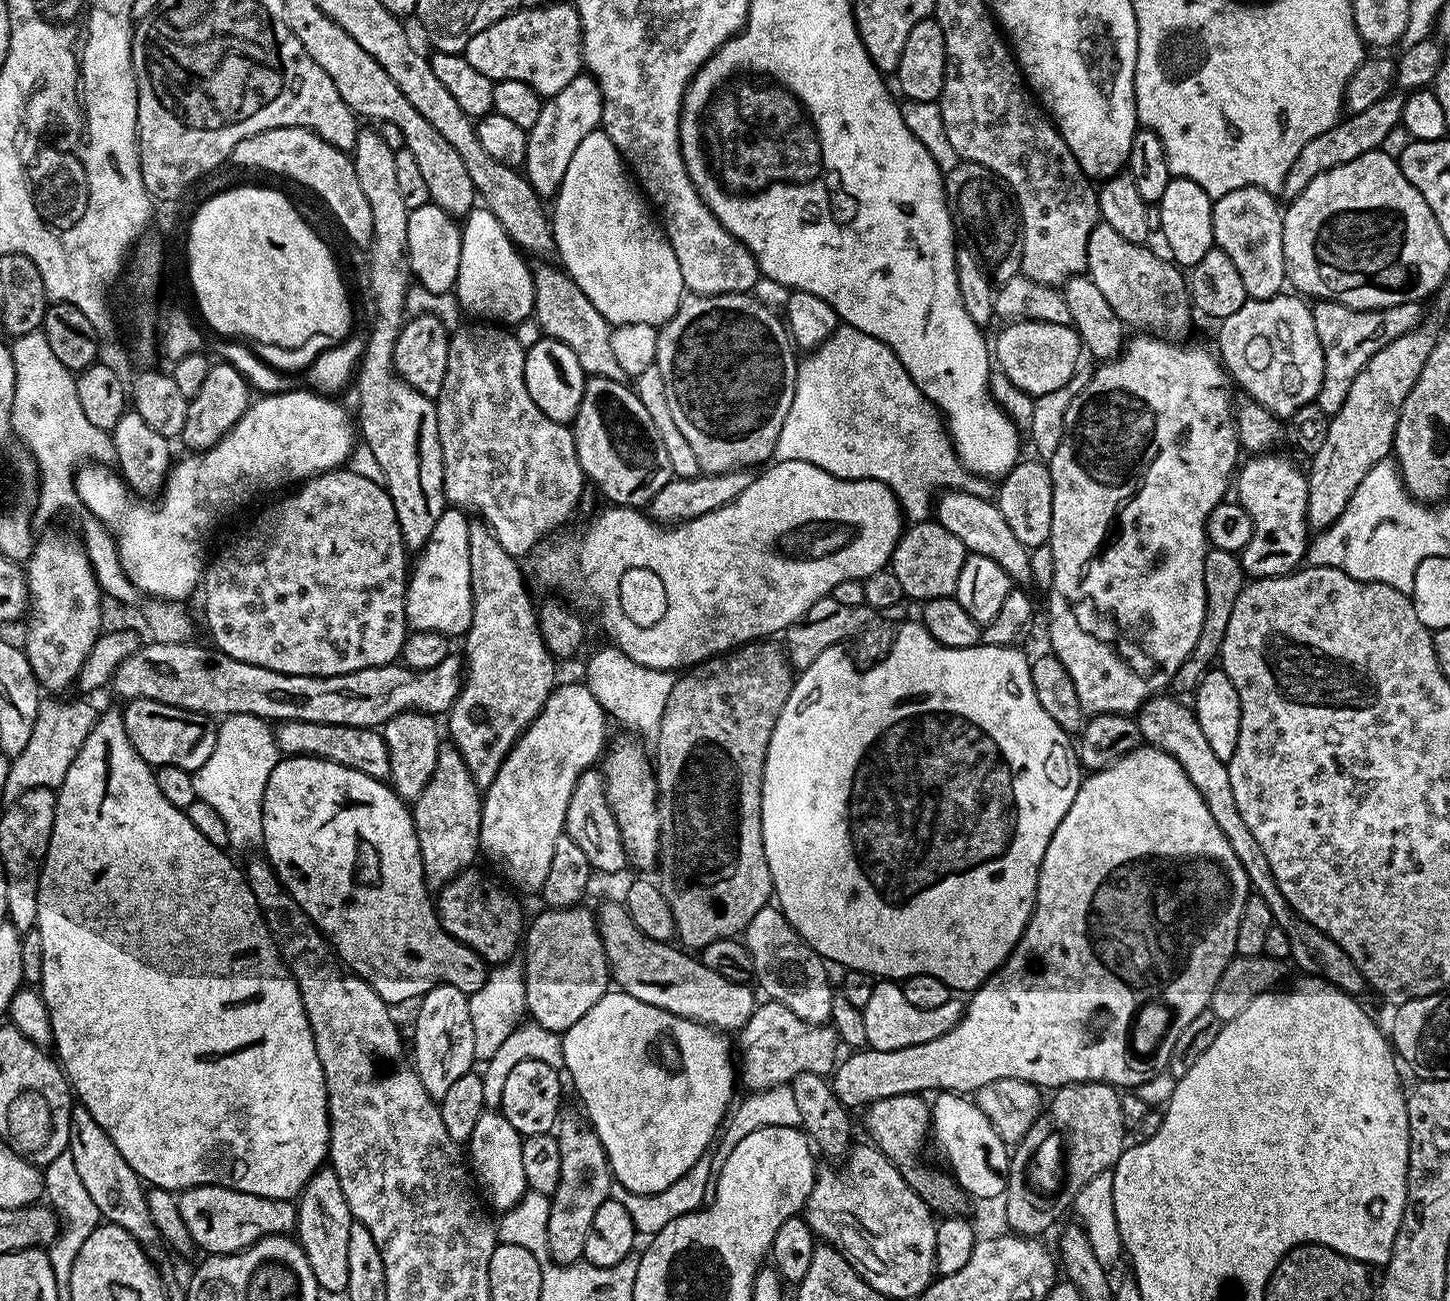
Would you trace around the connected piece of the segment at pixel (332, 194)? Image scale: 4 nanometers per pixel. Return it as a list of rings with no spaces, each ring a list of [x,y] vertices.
[[[305,128],[266,130],[262,134],[242,138],[238,146],[234,146],[230,160],[240,168],[261,168],[276,176],[289,176],[294,183],[309,188],[336,215],[337,222],[354,243],[371,245],[374,218],[370,214],[370,202],[366,202],[366,194],[362,194],[351,155],[330,146],[330,142],[318,134]]]

